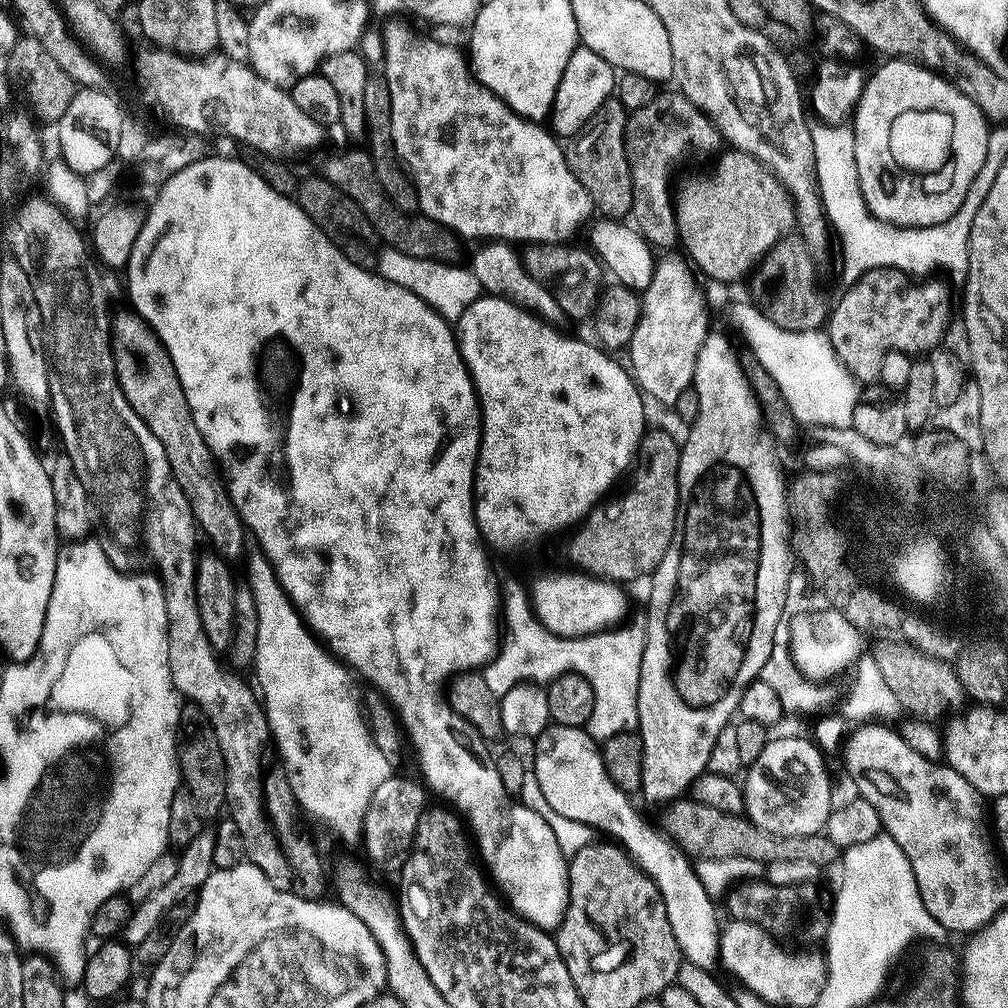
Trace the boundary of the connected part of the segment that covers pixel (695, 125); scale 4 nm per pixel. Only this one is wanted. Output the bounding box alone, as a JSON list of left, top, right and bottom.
[624,91,722,250]

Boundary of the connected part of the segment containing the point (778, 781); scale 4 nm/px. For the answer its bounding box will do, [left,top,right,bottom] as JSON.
[742,760,833,836]

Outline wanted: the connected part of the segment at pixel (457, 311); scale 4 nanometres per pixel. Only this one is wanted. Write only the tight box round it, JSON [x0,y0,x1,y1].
[374,246,482,322]

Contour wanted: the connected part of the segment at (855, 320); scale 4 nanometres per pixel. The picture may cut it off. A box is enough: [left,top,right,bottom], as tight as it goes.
[826,268,952,386]

